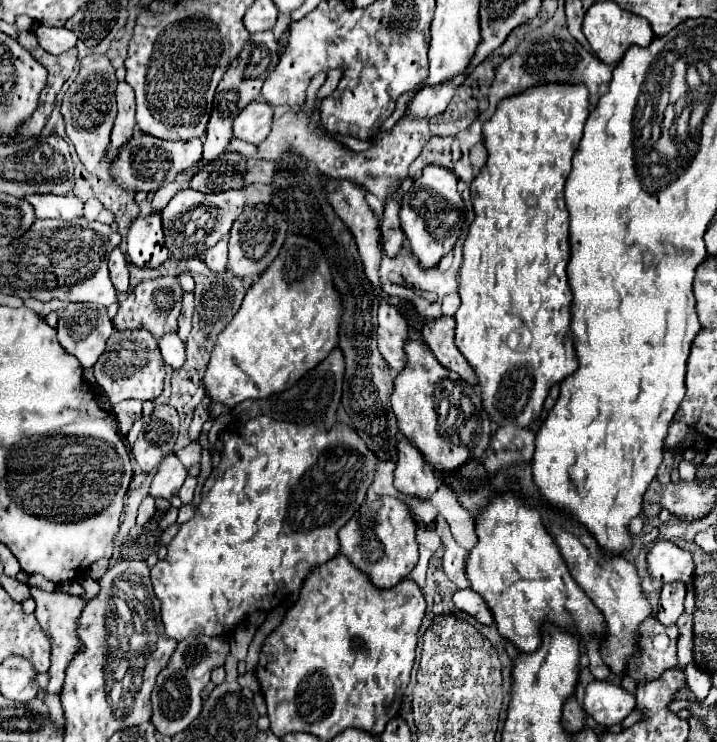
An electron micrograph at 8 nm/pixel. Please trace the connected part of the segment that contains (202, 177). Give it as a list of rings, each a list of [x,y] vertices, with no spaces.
[[[225,152],[221,158],[213,160],[209,166],[201,168],[193,180],[191,188],[199,192],[221,192],[241,188],[245,184],[245,160],[237,152]]]

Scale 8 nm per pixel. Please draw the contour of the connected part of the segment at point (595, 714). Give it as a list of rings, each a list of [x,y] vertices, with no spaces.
[[[593,680],[585,688],[583,708],[599,726],[615,726],[635,710],[635,698],[615,682]]]

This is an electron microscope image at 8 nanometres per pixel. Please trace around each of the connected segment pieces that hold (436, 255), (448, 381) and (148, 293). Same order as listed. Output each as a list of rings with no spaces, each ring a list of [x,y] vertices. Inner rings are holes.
[[[427,166],[423,174],[415,178],[413,184],[403,192],[399,216],[401,228],[409,238],[411,252],[417,254],[419,264],[423,268],[435,268],[441,258],[449,250],[453,250],[461,232],[461,224],[465,220],[463,200],[457,190],[455,174],[449,174],[449,170],[441,170],[441,166]]]
[[[409,338],[403,352],[405,366],[395,376],[395,390],[391,396],[399,432],[407,436],[439,472],[455,470],[469,458],[483,458],[489,446],[491,420],[481,406],[481,390],[475,388],[473,392],[473,384],[441,366],[433,350],[429,350],[427,342],[421,338]]]
[[[159,276],[155,280],[145,280],[137,284],[123,302],[119,302],[117,316],[113,320],[117,330],[149,330],[157,340],[165,334],[177,332],[177,316],[181,312],[181,296],[183,290],[175,276]]]

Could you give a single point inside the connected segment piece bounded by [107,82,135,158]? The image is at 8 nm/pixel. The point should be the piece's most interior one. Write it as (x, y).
(125, 122)

